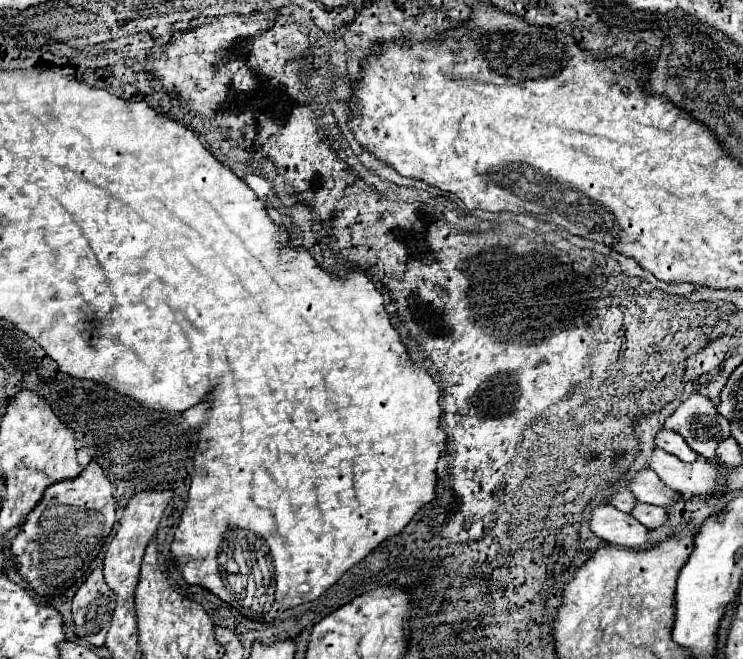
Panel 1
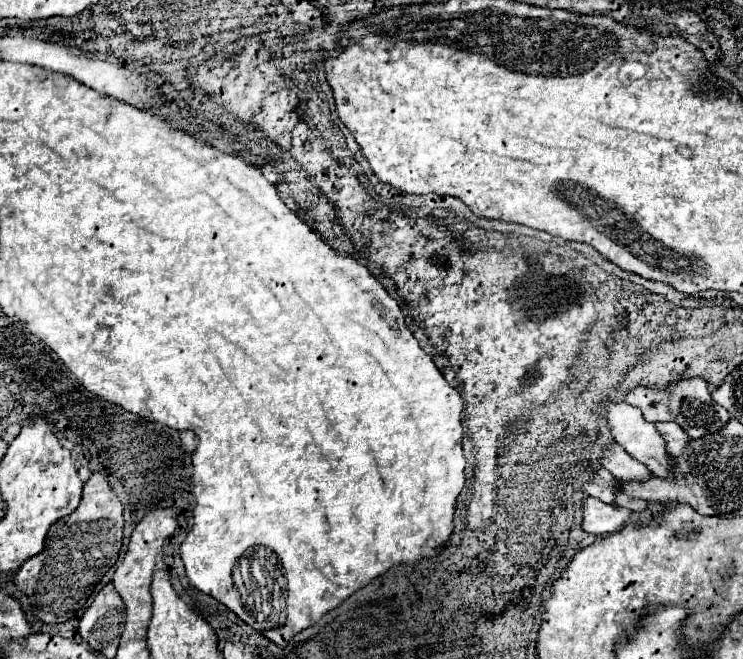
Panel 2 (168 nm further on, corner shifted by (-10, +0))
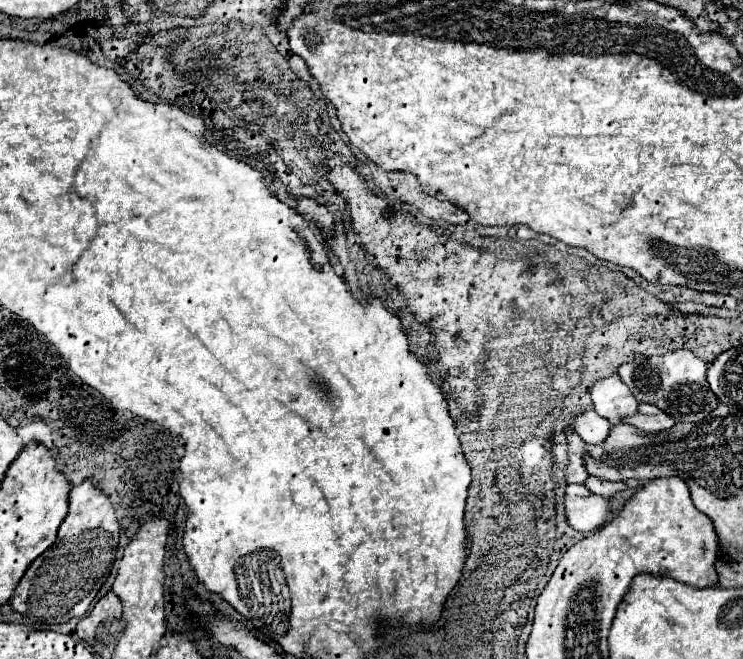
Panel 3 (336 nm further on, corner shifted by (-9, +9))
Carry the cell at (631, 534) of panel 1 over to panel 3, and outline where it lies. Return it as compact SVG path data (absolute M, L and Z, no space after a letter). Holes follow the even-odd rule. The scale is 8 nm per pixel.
M567 484L563 502L567 524L579 532L593 532L609 516L609 502L579 484Z

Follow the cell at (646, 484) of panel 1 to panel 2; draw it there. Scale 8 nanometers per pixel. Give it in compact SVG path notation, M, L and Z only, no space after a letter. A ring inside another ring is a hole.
M616 443L604 451L600 463L604 465L604 469L608 469L620 481L640 481L642 483L642 481L648 481L652 477L650 469L646 469L646 465L642 465L638 459L630 457Z

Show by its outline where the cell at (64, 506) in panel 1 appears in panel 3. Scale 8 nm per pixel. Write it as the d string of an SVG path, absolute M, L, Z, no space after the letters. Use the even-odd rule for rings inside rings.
M91 480L75 486L69 492L69 512L59 528L57 542L27 568L11 600L13 610L45 624L63 624L71 618L85 616L111 574L117 542L119 524L109 498Z

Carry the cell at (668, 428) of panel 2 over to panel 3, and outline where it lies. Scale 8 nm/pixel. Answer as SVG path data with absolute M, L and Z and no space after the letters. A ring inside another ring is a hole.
M639 404L637 412L635 412L633 416L627 416L623 422L625 422L625 424L631 424L631 426L647 432L647 434L649 434L649 432L669 430L669 428L675 424L675 420L673 420L669 414L661 412L661 410L659 410L657 406L653 406L653 404Z

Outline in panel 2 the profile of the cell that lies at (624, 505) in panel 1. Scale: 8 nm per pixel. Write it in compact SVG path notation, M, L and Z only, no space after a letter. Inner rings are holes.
M600 469L594 479L584 485L584 491L590 497L596 497L608 505L616 505L616 495L620 493L620 481L614 479L606 469Z

